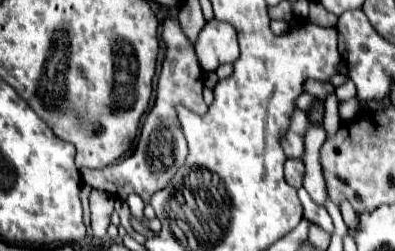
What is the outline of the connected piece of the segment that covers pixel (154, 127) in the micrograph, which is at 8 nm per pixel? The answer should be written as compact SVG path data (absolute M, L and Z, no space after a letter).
M168 16L164 20L162 38L168 50L166 50L166 58L162 64L162 72L158 76L156 102L146 116L146 124L140 132L140 142L136 144L136 150L122 162L116 162L102 170L82 172L82 180L86 184L90 184L96 190L104 190L114 198L118 198L120 194L124 196L138 194L144 200L144 204L150 204L150 198L172 180L172 176L178 172L178 168L186 160L186 142L180 130L180 122L176 118L176 106L184 104L188 110L196 114L204 114L204 110L208 108L202 100L202 88L204 88L202 68L194 54L194 46L188 42L184 32L180 30L180 22L176 18Z

